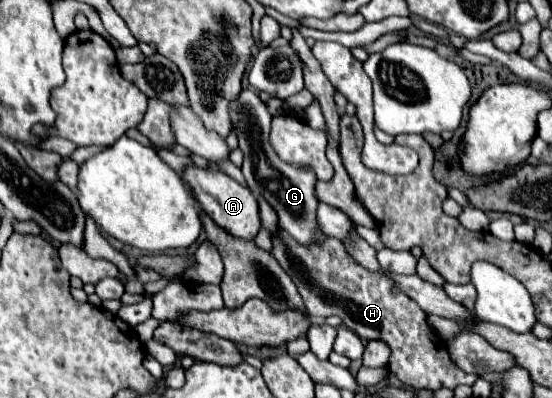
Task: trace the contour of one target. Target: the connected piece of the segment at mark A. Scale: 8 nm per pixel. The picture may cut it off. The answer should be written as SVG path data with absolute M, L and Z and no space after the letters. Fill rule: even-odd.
M189 167L183 171L183 181L191 187L191 193L195 195L201 209L217 221L219 227L223 227L227 233L233 233L243 239L255 239L255 235L261 229L261 217L259 217L259 203L257 197L251 193L249 187L237 183L229 175L225 175L219 169L199 169Z

